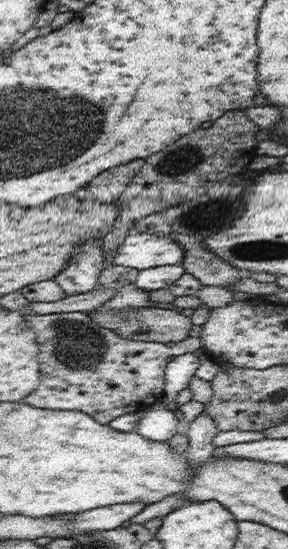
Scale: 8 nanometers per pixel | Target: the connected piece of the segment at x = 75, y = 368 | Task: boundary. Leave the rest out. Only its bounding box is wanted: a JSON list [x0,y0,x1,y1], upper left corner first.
[21,312,202,424]

